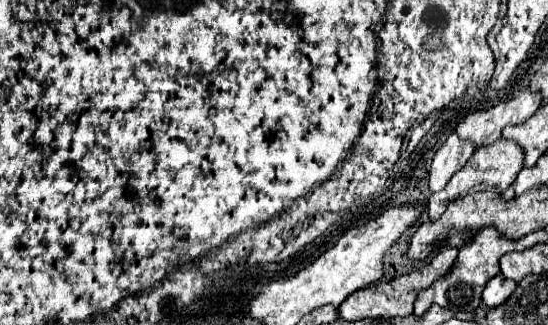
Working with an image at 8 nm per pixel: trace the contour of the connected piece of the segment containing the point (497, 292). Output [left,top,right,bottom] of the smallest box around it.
[483,277,517,309]

